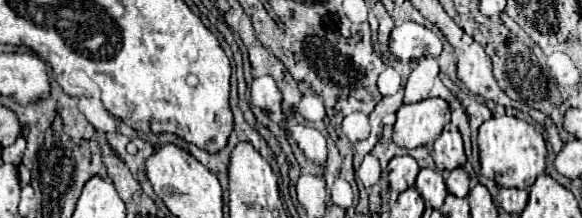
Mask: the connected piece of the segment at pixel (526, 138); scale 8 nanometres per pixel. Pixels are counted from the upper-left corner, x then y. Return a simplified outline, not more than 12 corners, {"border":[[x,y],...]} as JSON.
{"border":[[514,116],[478,130],[482,174],[528,190],[546,168],[542,132]]}

